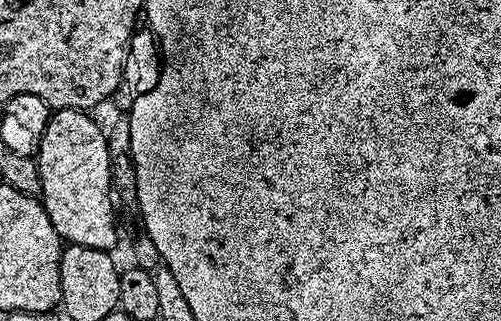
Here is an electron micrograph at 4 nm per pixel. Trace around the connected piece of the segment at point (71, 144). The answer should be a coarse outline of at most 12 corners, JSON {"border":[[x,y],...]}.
{"border":[[54,110],[40,201],[67,243],[118,242],[107,131]]}

